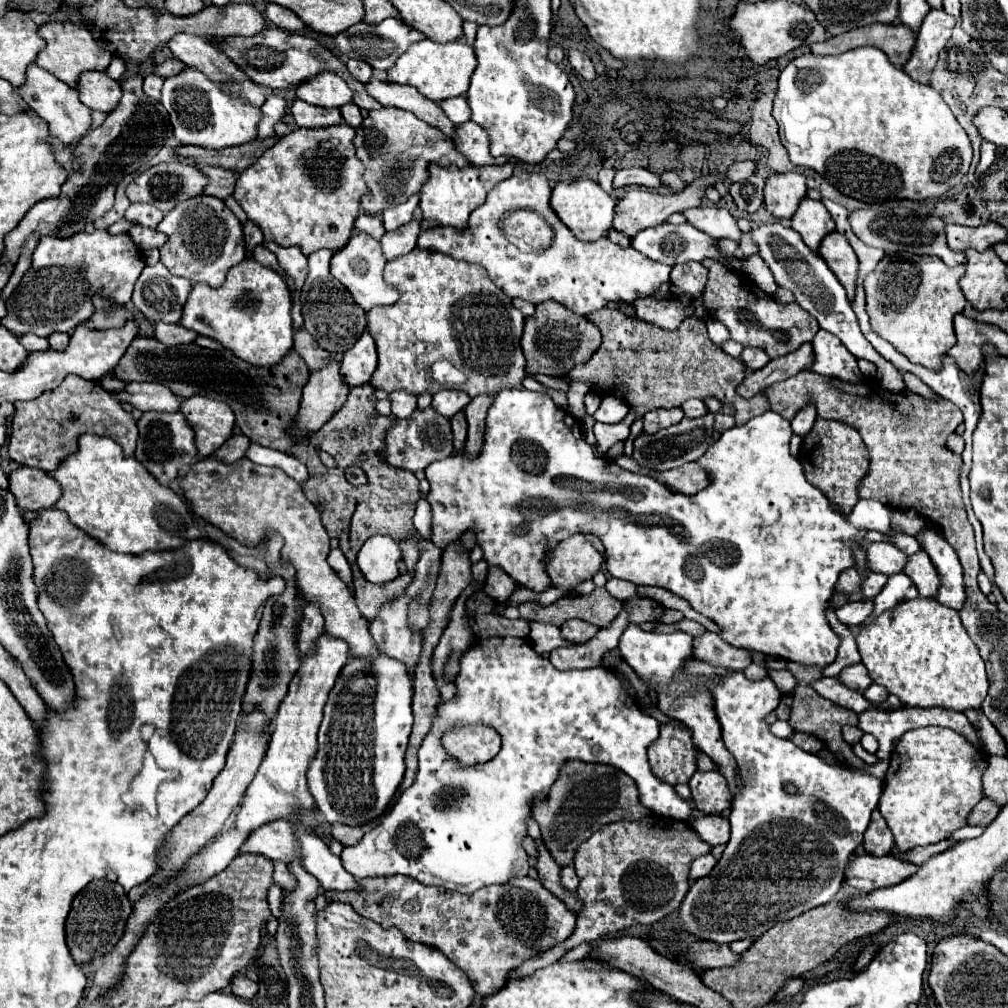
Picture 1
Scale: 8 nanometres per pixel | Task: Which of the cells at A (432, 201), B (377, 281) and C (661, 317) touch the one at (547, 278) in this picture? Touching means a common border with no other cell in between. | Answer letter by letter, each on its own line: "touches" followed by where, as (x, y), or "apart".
A: touches (478, 206)
B: apart
C: touches (651, 293)

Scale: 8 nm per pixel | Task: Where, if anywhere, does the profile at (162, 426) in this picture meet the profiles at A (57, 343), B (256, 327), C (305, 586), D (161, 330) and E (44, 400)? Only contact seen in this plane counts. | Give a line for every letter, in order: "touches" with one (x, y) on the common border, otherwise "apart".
A: apart
B: apart
C: touches (181, 475)
D: apart
E: touches (137, 437)

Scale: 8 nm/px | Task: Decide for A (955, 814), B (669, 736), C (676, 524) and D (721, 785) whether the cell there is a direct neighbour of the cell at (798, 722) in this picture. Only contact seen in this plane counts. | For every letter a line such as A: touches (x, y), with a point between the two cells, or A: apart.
A: touches (886, 770)
B: apart
C: touches (805, 665)
D: apart

